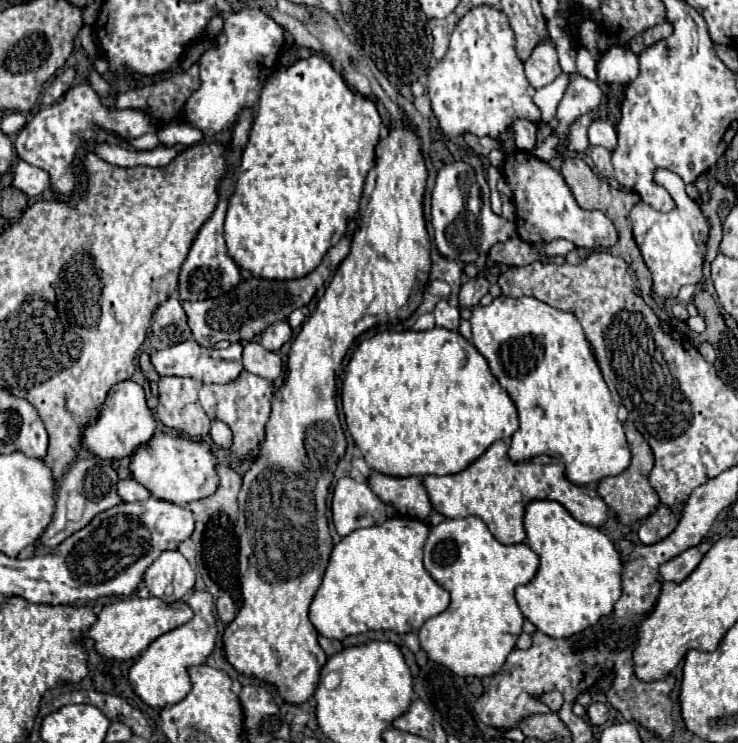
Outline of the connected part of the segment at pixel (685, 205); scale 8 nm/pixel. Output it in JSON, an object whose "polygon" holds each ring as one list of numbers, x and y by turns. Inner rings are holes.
{"polygon":[[657,170,655,180,671,194,671,198,675,200,675,208,671,212,659,212,641,202,631,210,629,218,633,222,635,242,653,276,653,290,661,298,677,298,681,286,699,284,703,278,703,254,706,254,709,224,699,204,685,194,685,182,677,174,669,170]]}

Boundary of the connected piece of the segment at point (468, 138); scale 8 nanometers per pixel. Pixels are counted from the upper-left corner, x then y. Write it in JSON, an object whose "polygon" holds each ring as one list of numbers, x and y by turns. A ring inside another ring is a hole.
{"polygon":[[465,134,463,138,465,138,465,142,467,142,477,154,483,154,483,156,489,156,491,150,501,150,501,144,499,144,497,140,493,140,493,138,477,138,477,136,473,136,473,134]]}

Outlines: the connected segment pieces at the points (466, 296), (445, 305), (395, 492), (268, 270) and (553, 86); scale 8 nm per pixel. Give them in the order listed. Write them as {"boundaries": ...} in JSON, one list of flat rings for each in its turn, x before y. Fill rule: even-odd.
{"boundaries":[[[479,276,479,278,471,278,461,286,459,292,459,306,461,308,473,308,479,304,479,300,489,292,489,282]],[[441,300,435,306,433,314,435,314,435,326,445,328,445,330,453,330,453,332,459,330,459,320,461,318,459,318,459,308,457,306,451,306,449,302]],[[373,472,369,478,371,490,387,504,393,504,401,516,427,520,433,506,429,494,423,486,423,480,417,476,411,478,391,478,385,474]],[[313,54,305,60,297,60,295,64,291,64,285,70,275,70,263,90,261,90,261,98,257,104,257,112,255,112,255,120,253,120,253,128,249,134,249,144,243,150,241,156,241,166,237,170,237,182,235,182,235,190,233,196,229,200,229,208,227,208,227,218,225,218,225,244,227,244,227,252,229,256,235,260,235,264,247,272,251,272,253,276,261,276,261,278,269,278,269,280,291,280,291,278,303,278,309,272,313,272,323,256,329,252,329,248,333,248,347,230,349,218,357,214,359,210,359,200,363,194,363,182,367,172,373,168,375,164,375,144,379,140,379,126,381,126,381,118,379,112,375,108,375,102,361,96,361,94,353,94,353,90,345,84,345,80,333,70,333,66,319,54]],[[561,74,551,84,547,84,547,86,543,86,543,88,537,90,537,94,535,94,533,100,541,108,541,114,543,114,541,122,551,122,555,118,555,110,557,110,559,100,563,98,563,92,567,88,567,82,569,82,567,74]]]}

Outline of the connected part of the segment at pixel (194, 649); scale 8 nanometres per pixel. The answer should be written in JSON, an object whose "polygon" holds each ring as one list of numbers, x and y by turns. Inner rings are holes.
{"polygon":[[191,592,189,596,189,606,193,610,193,618,159,636,139,658,137,662,131,666,129,670,129,682,135,690,135,694,149,706,173,706,177,702,181,702,181,698,185,698,185,694,189,694,189,690,193,688,193,682,189,678,189,666,201,666,207,662,207,658,213,654,215,650,215,640,217,640,217,622,213,616,213,598,209,592]]}

